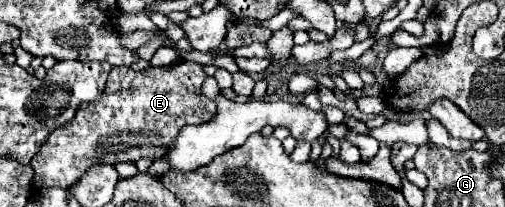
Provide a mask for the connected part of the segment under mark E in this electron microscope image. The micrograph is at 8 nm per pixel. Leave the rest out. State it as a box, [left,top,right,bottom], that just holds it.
[31,61,215,191]

